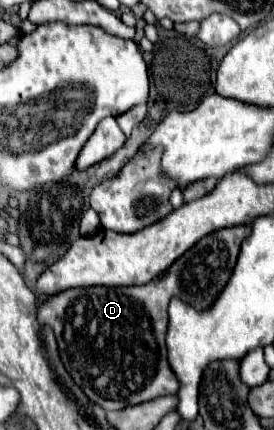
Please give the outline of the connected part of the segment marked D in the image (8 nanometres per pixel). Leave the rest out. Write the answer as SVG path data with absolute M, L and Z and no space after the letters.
M242 224L210 232L184 252L164 274L144 286L78 288L42 302L38 308L38 322L54 330L62 364L94 404L104 410L122 410L124 406L178 392L178 380L166 360L164 344L168 302L172 296L178 296L196 308L210 306L226 286L240 244L250 230L250 224Z

